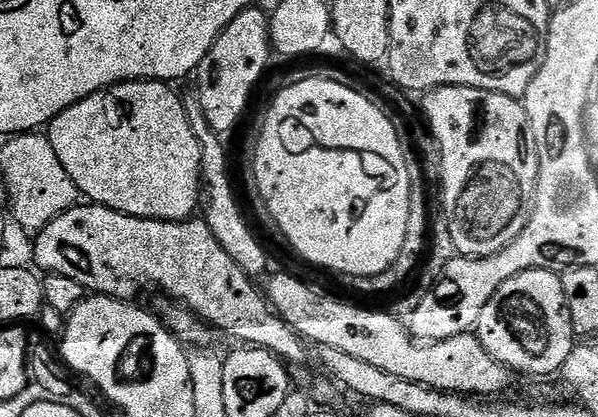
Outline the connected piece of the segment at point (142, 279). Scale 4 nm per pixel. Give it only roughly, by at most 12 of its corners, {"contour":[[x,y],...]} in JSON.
{"contour":[[75,204],[33,265],[88,292],[155,286],[235,343],[311,347],[201,217]]}

